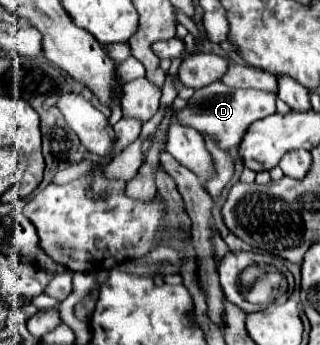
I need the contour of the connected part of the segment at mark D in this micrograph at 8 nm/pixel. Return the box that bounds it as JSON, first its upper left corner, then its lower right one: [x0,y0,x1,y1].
[178,82,276,150]

